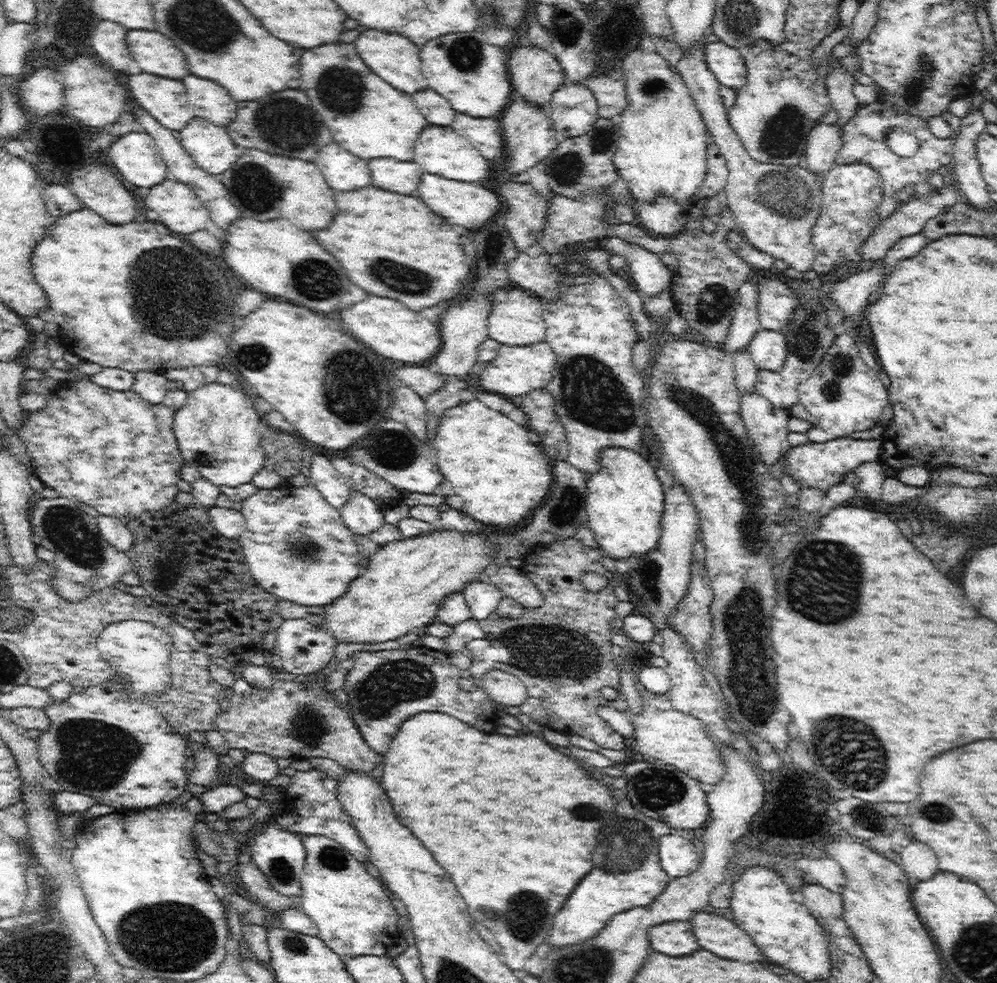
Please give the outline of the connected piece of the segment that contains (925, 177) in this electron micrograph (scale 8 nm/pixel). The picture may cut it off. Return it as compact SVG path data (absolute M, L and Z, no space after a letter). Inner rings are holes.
M877 99L868 105L860 106L856 116L842 127L843 143L836 155L835 163L864 163L876 169L883 184L883 197L877 208L879 220L883 221L892 216L896 209L904 204L905 198L915 200L924 194L930 194L933 188L930 185L931 175L938 170L948 170L951 167L955 138L960 132L961 119L950 112L940 117L951 126L952 135L948 138L936 137L928 126L930 120L900 113L893 104L886 104L884 100ZM895 126L914 134L918 139L919 147L913 156L899 157L885 144L886 135Z

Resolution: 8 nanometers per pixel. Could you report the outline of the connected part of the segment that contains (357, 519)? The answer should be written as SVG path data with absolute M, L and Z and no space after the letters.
M352 488L348 502L339 509L341 518L352 534L370 534L385 524L383 507Z

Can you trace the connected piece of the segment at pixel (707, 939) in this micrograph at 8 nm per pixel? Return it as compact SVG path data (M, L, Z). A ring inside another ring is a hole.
M698 911L690 921L700 946L714 952L716 956L742 962L764 960L752 938L724 916Z

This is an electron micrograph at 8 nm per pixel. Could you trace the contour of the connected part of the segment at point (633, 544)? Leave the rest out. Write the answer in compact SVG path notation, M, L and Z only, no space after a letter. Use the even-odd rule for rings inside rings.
M614 447L602 450L600 466L596 474L587 476L588 496L586 497L587 524L594 533L594 539L608 554L616 559L639 557L659 545L661 520L664 513L664 491L659 482L653 459L645 459L638 450Z

